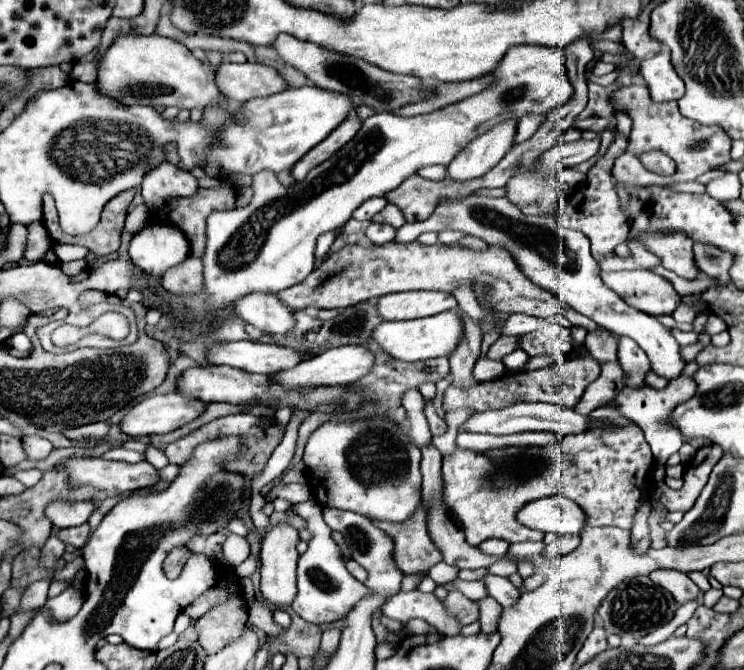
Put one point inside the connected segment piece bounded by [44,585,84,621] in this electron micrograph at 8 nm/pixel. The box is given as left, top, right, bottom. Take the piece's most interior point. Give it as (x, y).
(69, 601)

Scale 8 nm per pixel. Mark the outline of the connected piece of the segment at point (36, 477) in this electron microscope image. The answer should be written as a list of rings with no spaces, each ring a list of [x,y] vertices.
[[[28,469],[28,471],[18,471],[14,475],[18,481],[22,481],[26,487],[34,487],[40,479],[42,479],[42,471],[40,469]]]

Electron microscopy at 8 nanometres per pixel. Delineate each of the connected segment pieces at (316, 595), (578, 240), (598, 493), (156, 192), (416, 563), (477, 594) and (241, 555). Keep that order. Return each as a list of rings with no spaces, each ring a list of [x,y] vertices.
[[[314,499],[298,503],[298,515],[308,521],[308,531],[314,535],[308,541],[308,551],[298,559],[298,569],[296,569],[296,601],[292,603],[292,609],[306,619],[308,623],[332,623],[338,619],[344,619],[348,611],[358,603],[364,595],[370,591],[354,579],[342,561],[342,553],[338,551],[338,545],[330,537],[330,527],[326,527],[322,519],[322,507]]]
[[[468,195],[462,197],[462,201],[452,203],[438,203],[430,219],[422,223],[404,223],[396,231],[398,243],[412,243],[416,237],[424,231],[444,231],[444,229],[456,229],[466,235],[474,235],[484,239],[488,245],[498,245],[514,257],[520,271],[538,287],[558,295],[566,305],[576,309],[578,313],[590,317],[596,325],[610,329],[616,335],[626,335],[634,339],[650,357],[650,367],[654,373],[674,379],[680,375],[682,367],[686,365],[678,353],[680,345],[654,315],[646,315],[638,311],[636,307],[630,307],[626,301],[622,301],[620,295],[610,291],[598,275],[600,267],[594,261],[590,253],[590,239],[580,233],[562,227],[552,217],[528,217],[518,207],[502,199],[492,197],[480,197],[480,195]]]
[[[604,405],[590,415],[618,425],[616,429],[592,429],[580,435],[568,435],[560,441],[560,447],[506,447],[486,453],[456,449],[450,457],[444,457],[444,503],[464,527],[470,545],[480,545],[490,537],[508,543],[542,541],[542,532],[518,523],[516,511],[528,501],[550,495],[576,501],[586,513],[586,525],[590,527],[612,525],[624,531],[632,529],[634,515],[646,497],[648,475],[654,465],[650,445],[642,429],[624,419],[616,409]]]
[[[166,161],[150,169],[142,181],[142,195],[148,209],[160,207],[174,195],[194,195],[196,191],[198,181],[188,171]]]
[[[420,505],[420,509],[404,523],[374,521],[394,539],[394,559],[404,573],[428,571],[432,565],[442,561],[440,551],[430,541],[426,513],[426,507]]]
[[[454,579],[450,583],[444,585],[448,591],[460,591],[464,593],[468,599],[472,601],[478,601],[478,599],[484,599],[488,593],[486,593],[486,587],[482,581],[462,581],[462,579]]]
[[[226,533],[222,553],[224,553],[224,559],[228,561],[228,565],[238,567],[250,555],[250,545],[244,537],[238,537],[234,533]]]

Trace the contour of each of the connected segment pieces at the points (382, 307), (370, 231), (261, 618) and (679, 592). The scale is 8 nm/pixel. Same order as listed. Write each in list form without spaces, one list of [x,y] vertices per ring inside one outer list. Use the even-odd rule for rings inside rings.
[[[406,291],[390,293],[378,299],[378,313],[386,321],[396,319],[420,319],[430,317],[448,309],[454,309],[458,303],[454,295],[442,291]]]
[[[370,223],[370,227],[366,229],[366,237],[376,243],[376,245],[382,245],[382,243],[388,243],[394,239],[394,227],[392,225],[378,225],[378,223]]]
[[[252,597],[248,621],[254,623],[258,629],[262,629],[262,631],[268,633],[268,635],[276,635],[276,637],[278,637],[278,635],[284,633],[284,631],[274,623],[274,619],[272,619],[272,609],[270,609],[262,599]]]
[[[658,569],[658,571],[652,571],[650,579],[656,585],[668,589],[680,605],[684,605],[686,601],[696,599],[700,595],[700,589],[694,585],[694,581],[686,573],[682,573],[678,569]]]

